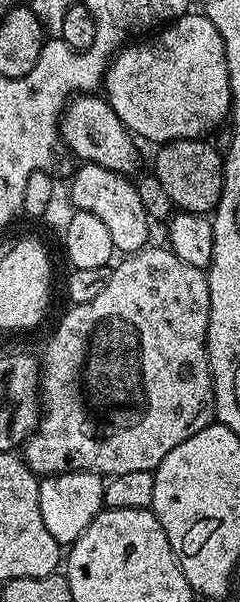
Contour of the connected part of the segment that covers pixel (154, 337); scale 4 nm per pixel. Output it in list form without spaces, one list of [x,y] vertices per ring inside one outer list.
[[[147,246],[139,252],[123,255],[110,268],[108,286],[100,290],[92,302],[75,304],[67,307],[63,314],[46,353],[40,356],[40,419],[38,431],[31,434],[24,445],[24,459],[34,475],[58,476],[62,472],[96,472],[103,478],[132,474],[136,470],[153,472],[168,458],[168,453],[176,450],[180,442],[192,438],[192,434],[200,434],[204,426],[215,423],[214,414],[214,379],[210,373],[210,359],[206,353],[206,331],[208,330],[208,314],[210,313],[210,291],[206,281],[206,272],[196,266],[188,266],[188,262],[180,262],[169,247],[153,248]]]

